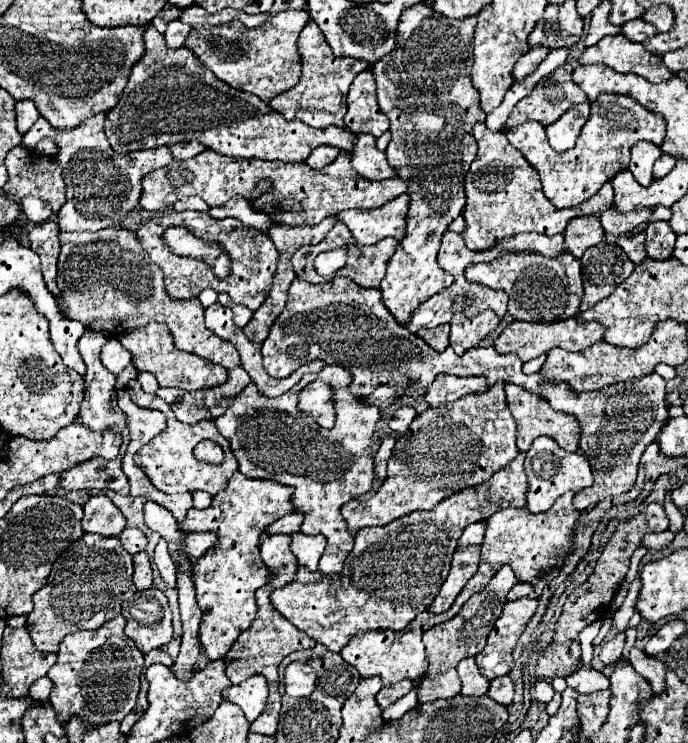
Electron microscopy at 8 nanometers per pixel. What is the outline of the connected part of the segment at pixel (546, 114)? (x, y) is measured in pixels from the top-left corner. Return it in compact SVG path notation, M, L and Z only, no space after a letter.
M563 64L553 74L545 76L533 90L533 94L521 100L509 120L505 122L505 130L511 130L527 120L537 120L541 126L549 126L557 122L571 106L587 102L585 92L577 88L571 80L573 66Z

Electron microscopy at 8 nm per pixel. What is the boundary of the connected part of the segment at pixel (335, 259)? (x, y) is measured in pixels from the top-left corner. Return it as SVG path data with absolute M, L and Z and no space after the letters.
M345 248L339 250L329 250L329 252L321 252L315 260L315 270L321 276L329 276L333 272L337 272L339 268L343 268L345 264Z

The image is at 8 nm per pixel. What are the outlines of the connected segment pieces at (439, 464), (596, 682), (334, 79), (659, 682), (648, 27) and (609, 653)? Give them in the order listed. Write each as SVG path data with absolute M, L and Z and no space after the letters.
M497 382L483 396L463 396L461 400L449 406L427 408L423 414L419 414L409 426L409 432L397 440L393 448L393 456L387 466L387 478L381 484L381 488L375 492L375 496L363 496L351 500L341 508L341 514L347 520L351 534L355 536L359 528L365 526L385 526L415 510L429 510L435 504L439 504L443 498L449 498L451 494L461 492L467 486L477 486L481 482L487 482L497 470L507 466L517 456L517 446L515 446L515 420L507 410L503 394L505 394L503 382Z
M583 666L573 676L567 676L567 686L579 694L591 694L591 692L609 688L609 680L605 678L603 672L593 670L589 666Z
M309 22L297 40L299 56L301 56L301 78L295 88L289 92L273 98L269 106L279 112L285 120L301 120L313 128L327 128L327 126L345 126L343 118L347 114L347 92L355 76L367 70L367 64L361 60L337 58L333 56L323 32L315 22Z
M633 648L631 650L631 666L641 672L641 676L645 676L653 688L655 694L661 694L665 692L665 664L657 658L649 658L645 656L639 648Z
M631 20L629 24L623 24L623 36L627 36L633 42L645 42L655 34L659 34L659 30L645 20Z
M617 634L617 638L605 642L601 646L601 660L605 664L613 664L617 660L621 660L621 652L623 652L623 644L625 644L625 634Z

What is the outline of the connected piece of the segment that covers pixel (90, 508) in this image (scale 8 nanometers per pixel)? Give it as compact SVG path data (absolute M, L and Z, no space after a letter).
M97 494L83 504L83 530L101 536L119 536L125 528L125 516L109 496Z

